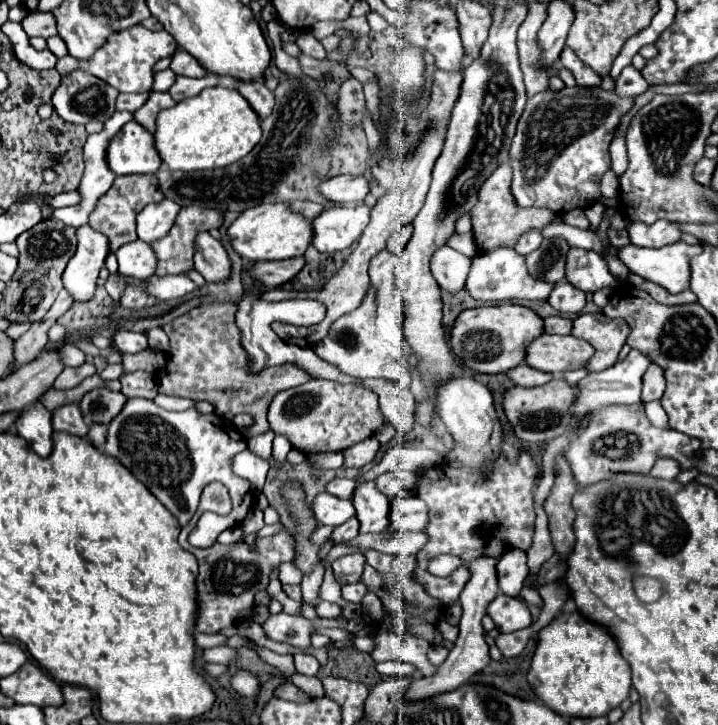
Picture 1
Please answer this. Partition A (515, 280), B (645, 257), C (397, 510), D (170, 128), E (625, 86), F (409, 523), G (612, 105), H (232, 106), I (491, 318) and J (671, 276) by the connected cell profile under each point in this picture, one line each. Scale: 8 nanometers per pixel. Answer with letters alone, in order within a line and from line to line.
A
B J
C F
D H
E
G
I

